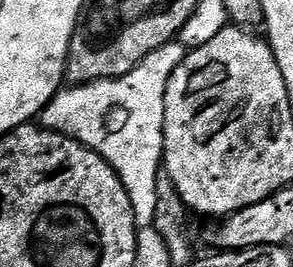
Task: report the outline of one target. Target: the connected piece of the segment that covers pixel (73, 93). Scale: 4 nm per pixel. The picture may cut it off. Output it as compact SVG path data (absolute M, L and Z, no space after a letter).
M180 41L163 45L122 79L66 86L39 116L40 126L87 145L109 162L131 197L138 228L152 227L155 221L155 205L158 204L155 179L163 168L165 154L167 81L186 54L187 48Z

